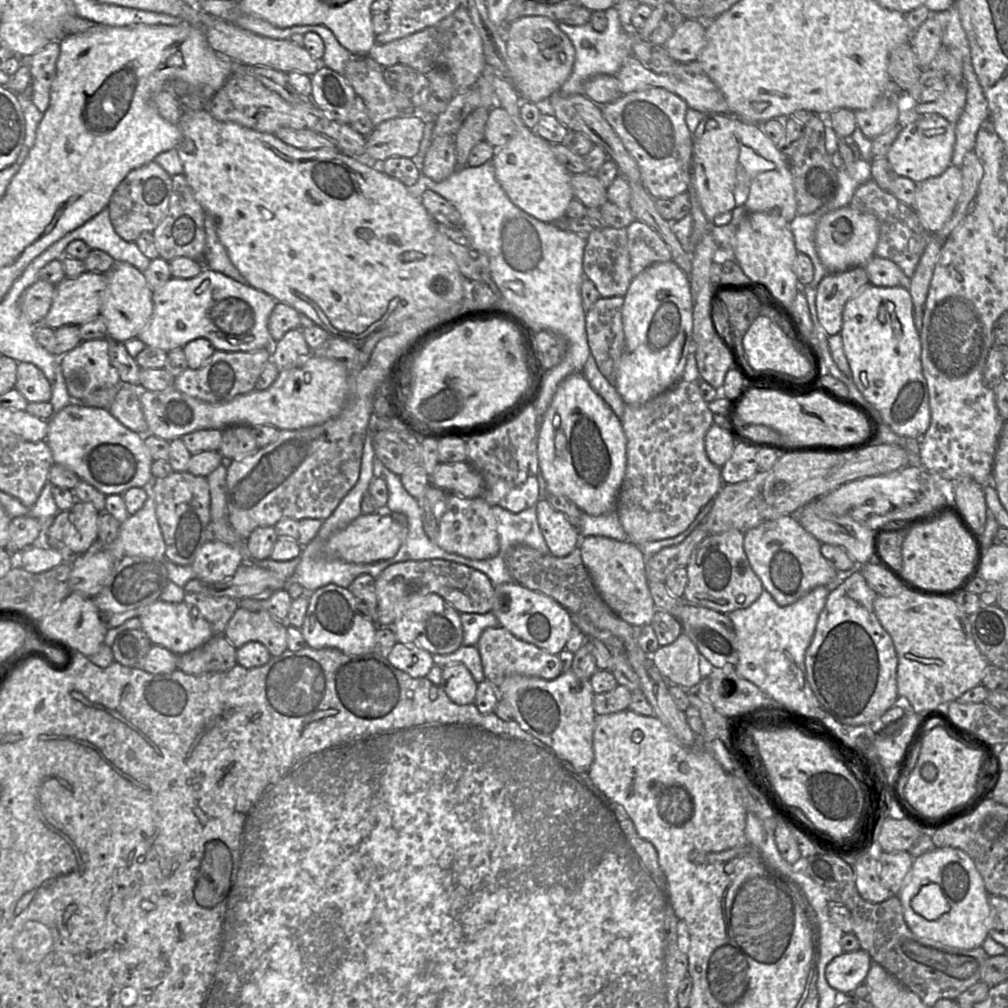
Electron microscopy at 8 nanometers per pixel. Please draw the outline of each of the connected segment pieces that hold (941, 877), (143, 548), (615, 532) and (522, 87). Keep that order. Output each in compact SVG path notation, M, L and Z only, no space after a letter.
M935 848L914 858L897 896L902 904L905 923L919 938L972 950L981 947L989 934L989 893L973 860L961 849Z
M150 492L142 508L134 515L130 515L120 525L117 538L107 546L100 547L107 548L117 560L122 559L124 556L148 557L157 561L165 560L166 546L156 517L155 500Z
M610 511L599 516L582 512L578 532L581 538L604 536L618 541L628 541L627 534L616 511Z
M524 16L510 23L506 31L506 50L509 58L512 85L522 101L545 106L547 100L558 92L571 74L575 49L569 37L559 29L558 23L545 16Z

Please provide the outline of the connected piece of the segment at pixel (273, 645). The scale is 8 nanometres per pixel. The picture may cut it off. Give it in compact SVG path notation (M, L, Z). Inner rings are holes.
M238 607L229 620L223 635L239 648L249 641L262 643L272 656L288 649L286 621L277 620L268 611L250 611Z

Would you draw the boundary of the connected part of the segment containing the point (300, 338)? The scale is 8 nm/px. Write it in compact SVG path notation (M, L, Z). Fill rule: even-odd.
M301 328L288 331L280 340L272 344L271 360L279 372L296 367L311 354Z

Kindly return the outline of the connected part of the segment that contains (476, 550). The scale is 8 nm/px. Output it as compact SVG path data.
M429 485L418 498L423 529L432 542L447 552L475 560L495 557L500 550L497 521L482 497L466 498Z

